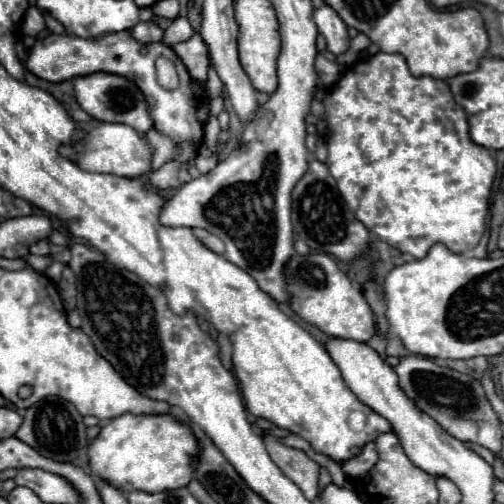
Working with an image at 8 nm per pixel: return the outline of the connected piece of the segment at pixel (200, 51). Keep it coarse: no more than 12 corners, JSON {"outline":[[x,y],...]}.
{"outline":[[198,33],[174,49],[192,79],[206,79],[208,53]]}

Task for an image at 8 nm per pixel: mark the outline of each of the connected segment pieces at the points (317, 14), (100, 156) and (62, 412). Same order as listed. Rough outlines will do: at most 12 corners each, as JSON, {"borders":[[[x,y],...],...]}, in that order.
{"borders":[[[332,7],[314,11],[318,31],[328,51],[342,55],[350,49],[348,27]],[[100,123],[60,153],[86,171],[140,177],[154,147],[122,123]],[[50,395],[28,407],[16,437],[58,463],[88,469],[78,409]]]}

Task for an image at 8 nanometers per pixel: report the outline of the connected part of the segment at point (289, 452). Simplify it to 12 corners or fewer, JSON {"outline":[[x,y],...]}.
{"outline":[[264,437],[270,459],[300,487],[318,499],[320,465],[304,451]]}

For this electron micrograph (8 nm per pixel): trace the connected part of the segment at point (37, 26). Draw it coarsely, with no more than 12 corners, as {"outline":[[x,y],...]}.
{"outline":[[30,7],[22,21],[24,35],[36,37],[46,29],[38,7]]}

